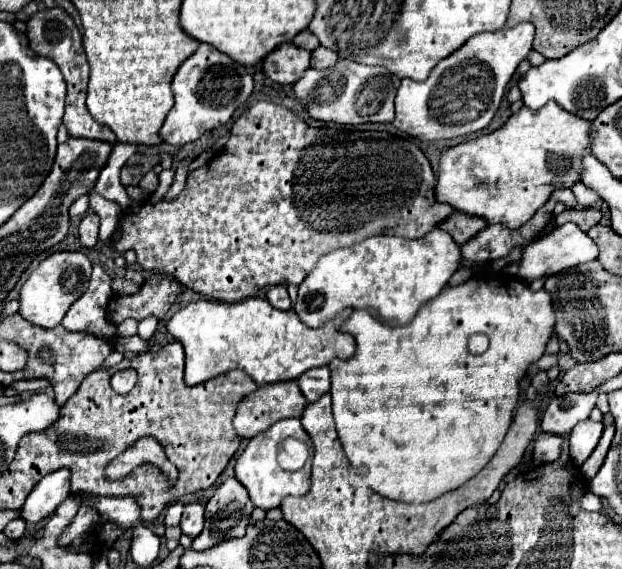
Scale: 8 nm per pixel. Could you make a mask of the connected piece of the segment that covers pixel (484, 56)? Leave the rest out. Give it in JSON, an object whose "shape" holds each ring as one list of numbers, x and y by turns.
{"shape":[[518,23,470,37,458,51,442,59,426,81,402,79,396,93,396,119,392,123,420,141,452,139,484,129,500,107,518,63,532,51,532,39,532,23]]}

